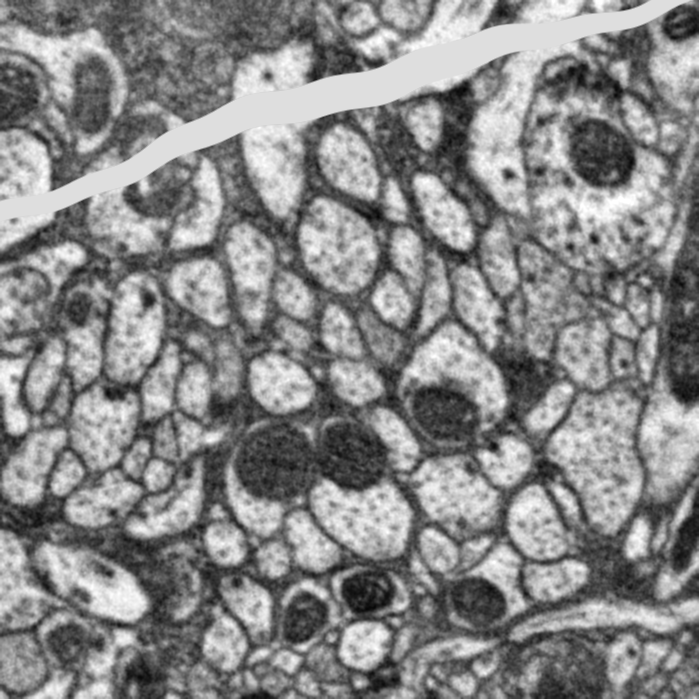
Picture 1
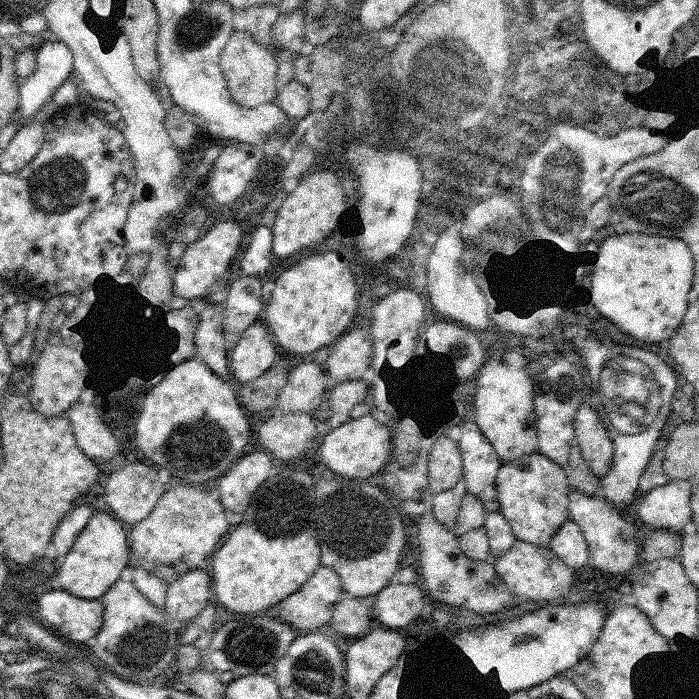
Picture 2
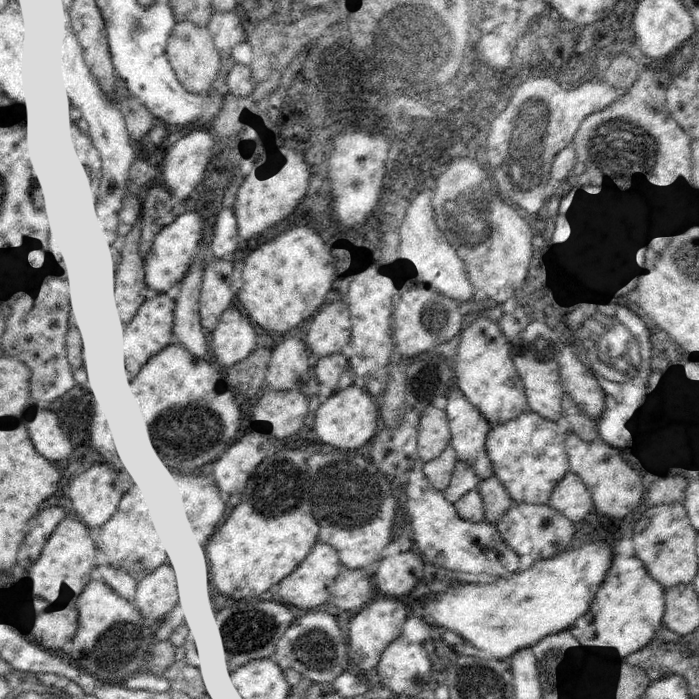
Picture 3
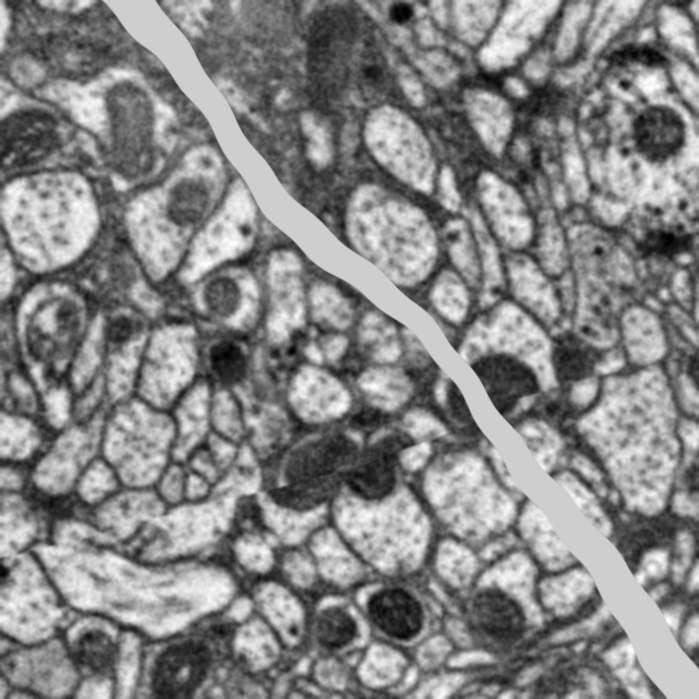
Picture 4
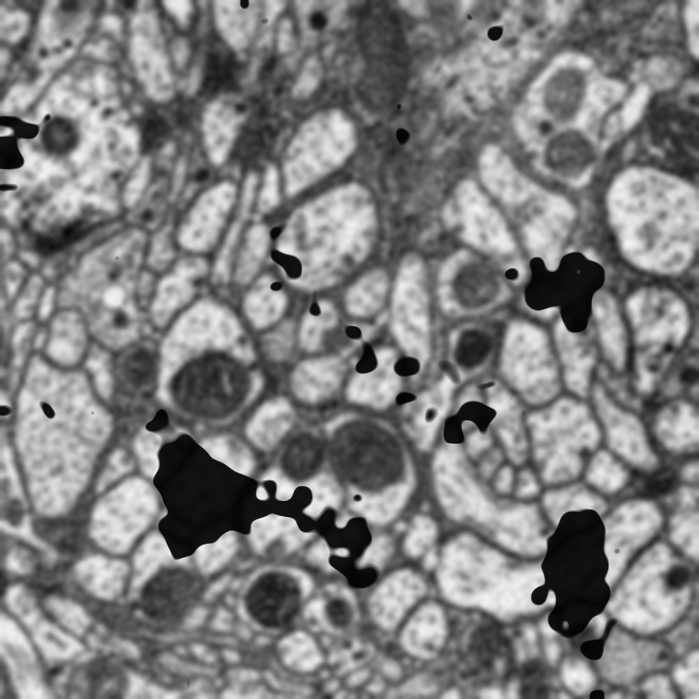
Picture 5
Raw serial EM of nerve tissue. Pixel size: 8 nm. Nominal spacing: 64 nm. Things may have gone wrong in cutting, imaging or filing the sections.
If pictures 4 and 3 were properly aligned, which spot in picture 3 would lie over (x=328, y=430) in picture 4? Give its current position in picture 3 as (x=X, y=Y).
(x=338, y=451)

